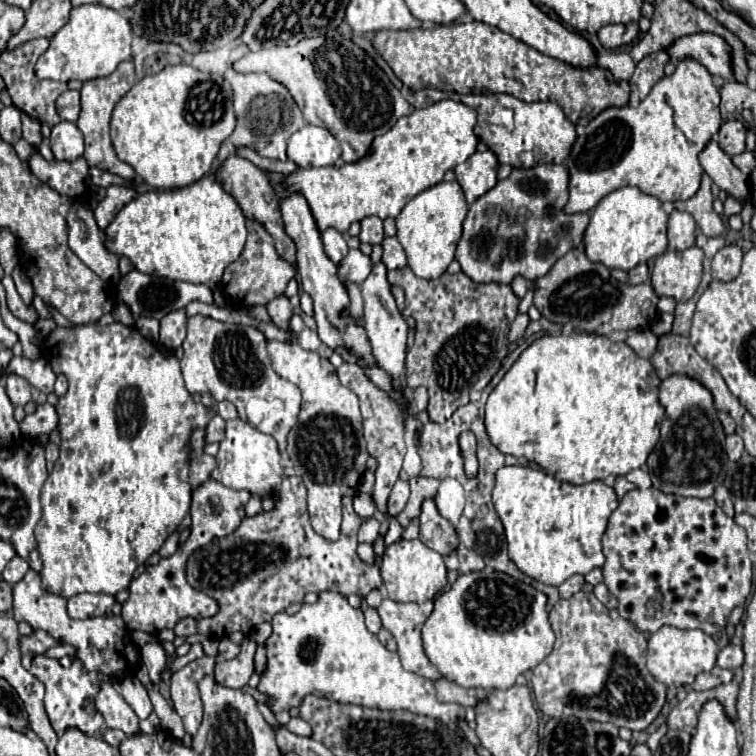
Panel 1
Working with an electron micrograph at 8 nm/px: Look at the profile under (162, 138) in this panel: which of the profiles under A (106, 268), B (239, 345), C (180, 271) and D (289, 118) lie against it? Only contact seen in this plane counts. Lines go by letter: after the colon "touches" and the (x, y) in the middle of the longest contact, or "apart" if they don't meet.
A: apart
B: apart
C: touches (182, 186)
D: touches (232, 106)

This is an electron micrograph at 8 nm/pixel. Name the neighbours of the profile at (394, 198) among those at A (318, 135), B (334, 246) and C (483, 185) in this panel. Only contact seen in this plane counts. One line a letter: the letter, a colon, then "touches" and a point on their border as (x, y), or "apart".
A: touches (316, 166)
B: touches (334, 228)
C: touches (465, 159)

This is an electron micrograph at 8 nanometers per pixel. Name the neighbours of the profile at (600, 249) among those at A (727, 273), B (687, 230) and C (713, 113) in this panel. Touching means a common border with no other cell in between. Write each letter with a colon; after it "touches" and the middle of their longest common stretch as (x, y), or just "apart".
A: apart
B: touches (666, 230)
C: touches (626, 186)

